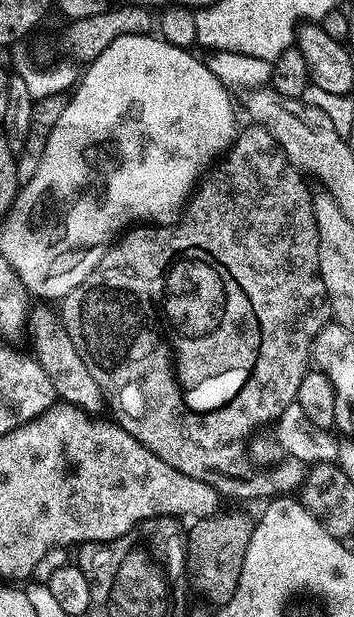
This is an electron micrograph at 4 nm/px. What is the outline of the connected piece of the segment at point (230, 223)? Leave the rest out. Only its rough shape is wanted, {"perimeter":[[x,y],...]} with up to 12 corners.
{"perimeter":[[250,127],[62,298],[85,367],[213,319],[290,406],[329,324],[312,192]]}

